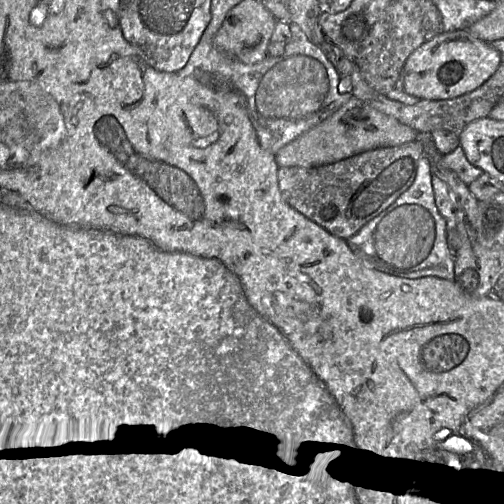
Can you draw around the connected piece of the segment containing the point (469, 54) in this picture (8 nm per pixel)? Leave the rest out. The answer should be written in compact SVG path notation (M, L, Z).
M466 29L441 32L421 44L406 59L400 78L400 88L419 99L451 99L479 87L501 63L499 51L471 35Z

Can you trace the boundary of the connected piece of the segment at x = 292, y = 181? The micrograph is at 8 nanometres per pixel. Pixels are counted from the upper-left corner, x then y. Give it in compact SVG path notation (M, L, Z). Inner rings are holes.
M426 141L368 150L334 163L315 167L279 167L278 186L283 199L295 210L333 236L349 239L366 223L393 204L413 183L420 158L426 154Z

